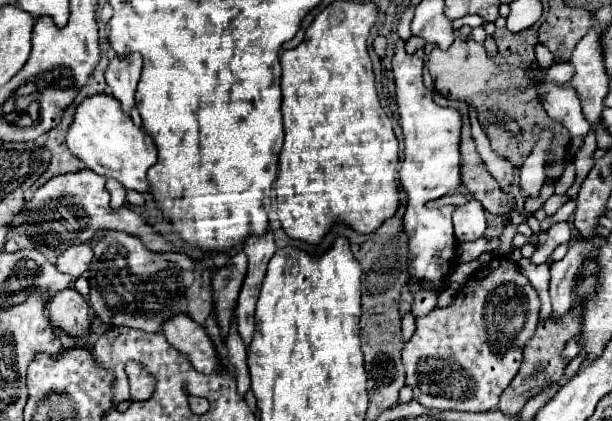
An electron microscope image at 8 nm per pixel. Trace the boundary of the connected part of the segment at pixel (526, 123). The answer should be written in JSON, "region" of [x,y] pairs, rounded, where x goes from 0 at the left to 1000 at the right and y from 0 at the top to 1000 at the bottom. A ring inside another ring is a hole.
{"region":[[[882,57],[869,62],[866,71],[853,71],[846,81],[830,81],[830,76],[807,81],[807,90],[814,95],[810,100],[814,128],[807,138],[794,133],[794,119],[788,105],[775,100],[771,90],[758,90],[758,86],[745,86],[735,119],[709,114],[699,138],[699,166],[709,190],[712,214],[735,238],[755,238],[755,242],[775,247],[781,261],[781,285],[784,285],[794,323],[801,328],[804,356],[824,366],[827,380],[833,380],[840,390],[853,390],[853,380],[859,380],[859,371],[866,366],[869,347],[876,342],[886,304],[905,309],[905,337],[902,337],[905,366],[918,366],[931,337],[931,318],[925,314],[925,304],[918,304],[918,295],[899,285],[899,276],[886,257],[879,219],[856,166],[859,157],[873,152],[873,143],[876,143],[873,109],[879,100],[879,62]],[[814,276],[843,285],[853,299],[853,314],[846,323],[840,323],[840,318],[817,309],[817,299],[810,299],[810,295],[817,295]]]}

